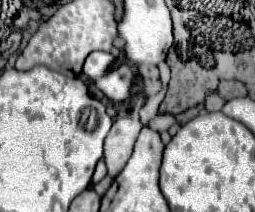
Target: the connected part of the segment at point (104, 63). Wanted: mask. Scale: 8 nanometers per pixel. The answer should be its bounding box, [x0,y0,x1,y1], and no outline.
[83,51,115,81]

